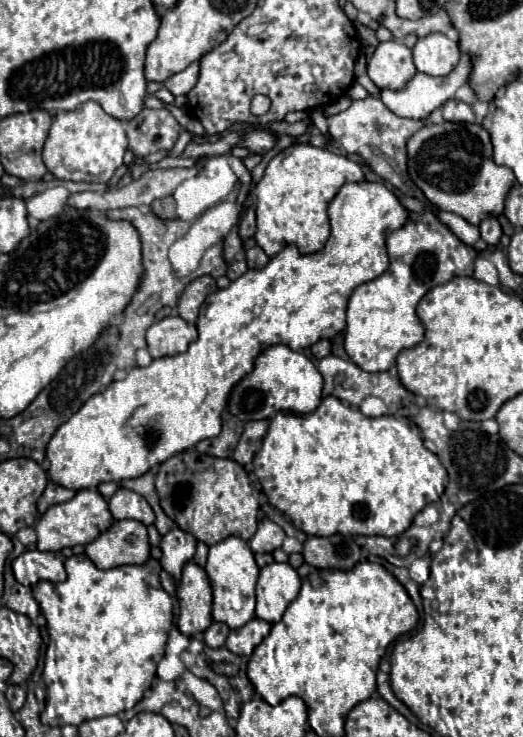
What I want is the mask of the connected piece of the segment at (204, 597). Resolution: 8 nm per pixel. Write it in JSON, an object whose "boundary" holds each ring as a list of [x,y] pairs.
{"boundary":[[[189,562],[183,568],[181,582],[177,586],[177,600],[181,606],[177,628],[185,636],[197,636],[209,628],[211,620],[211,584],[203,568]]]}

